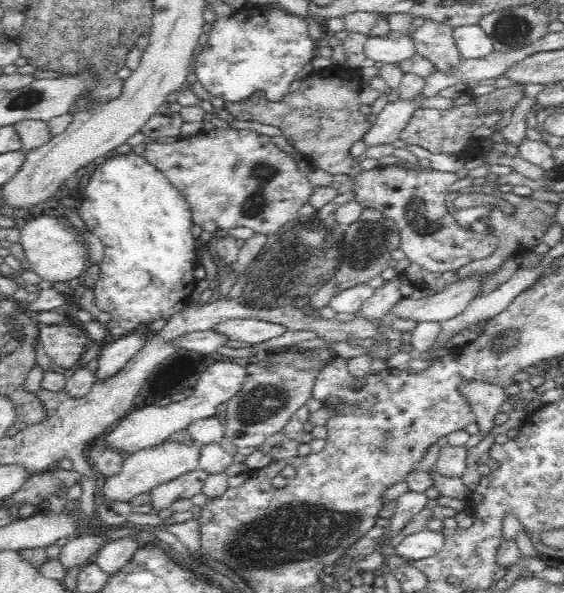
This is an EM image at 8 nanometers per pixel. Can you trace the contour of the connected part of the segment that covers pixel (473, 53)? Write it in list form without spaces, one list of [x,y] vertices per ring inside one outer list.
[[[480,24],[457,28],[452,36],[462,59],[481,59],[493,51],[491,38]]]

